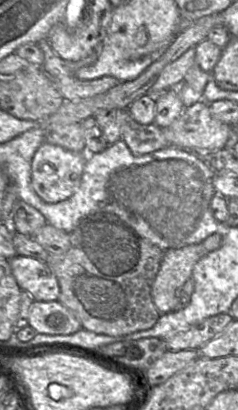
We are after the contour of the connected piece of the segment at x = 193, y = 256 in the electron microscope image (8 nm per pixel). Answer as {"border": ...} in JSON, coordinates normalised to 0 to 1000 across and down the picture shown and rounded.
{"border":[[[895,571],[849,593],[693,612],[672,656],[639,698],[643,737],[676,766],[731,756],[748,739],[748,705],[807,676],[819,644],[866,620],[920,607],[933,578]]]}

